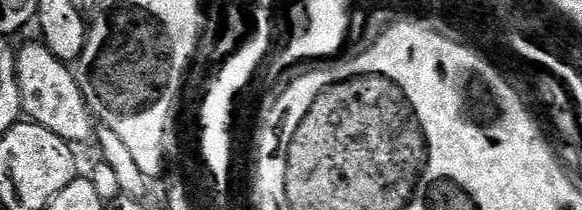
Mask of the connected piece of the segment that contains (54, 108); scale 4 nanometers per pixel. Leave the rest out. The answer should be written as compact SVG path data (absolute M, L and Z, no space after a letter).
M24 45L18 49L16 57L16 82L20 88L22 109L32 124L41 125L54 135L69 143L91 142L95 138L97 126L92 112L84 102L82 91L76 82L76 74L65 62L57 59L47 45Z

